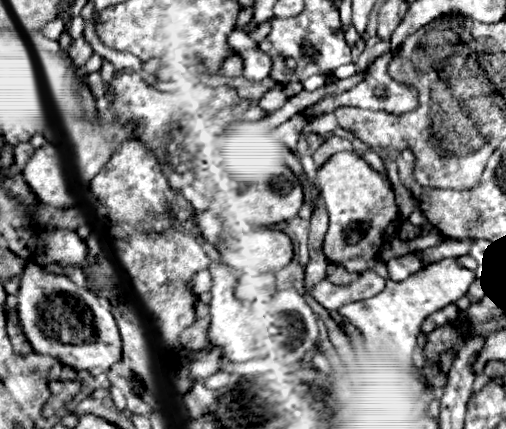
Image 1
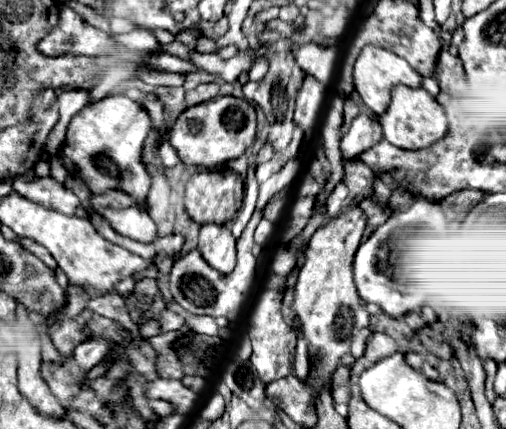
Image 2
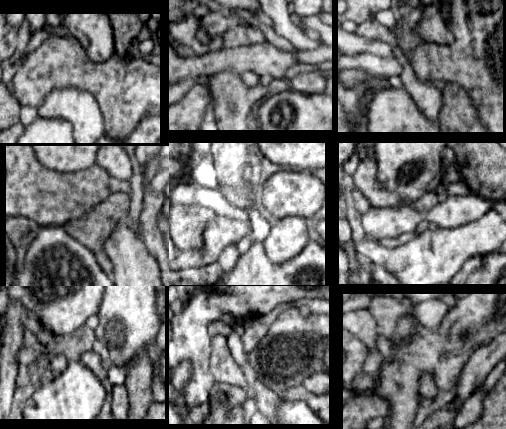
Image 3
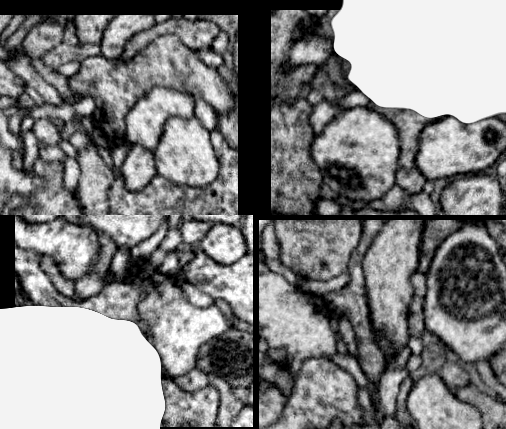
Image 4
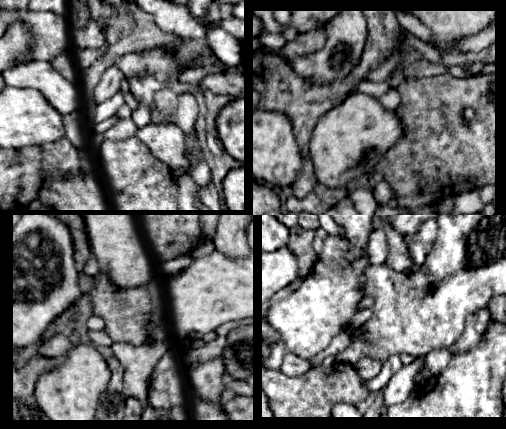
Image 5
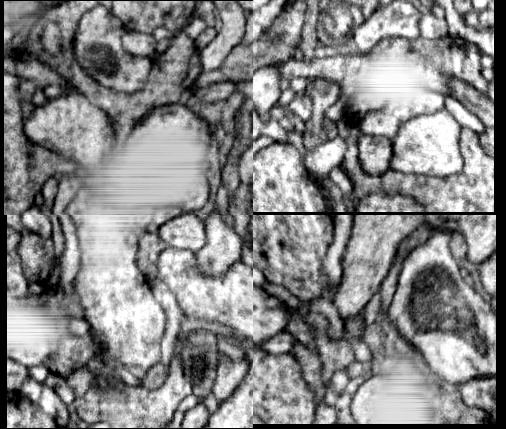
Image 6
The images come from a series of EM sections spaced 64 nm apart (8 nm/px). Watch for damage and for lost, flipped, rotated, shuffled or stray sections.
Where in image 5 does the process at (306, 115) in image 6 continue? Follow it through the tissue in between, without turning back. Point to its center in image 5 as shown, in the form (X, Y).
(109, 82)

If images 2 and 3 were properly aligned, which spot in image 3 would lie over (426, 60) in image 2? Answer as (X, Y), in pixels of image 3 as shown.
(33, 90)

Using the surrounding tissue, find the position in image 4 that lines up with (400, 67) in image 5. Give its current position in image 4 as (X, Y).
(306, 84)

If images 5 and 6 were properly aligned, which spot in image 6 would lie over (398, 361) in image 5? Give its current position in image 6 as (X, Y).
(51, 374)

